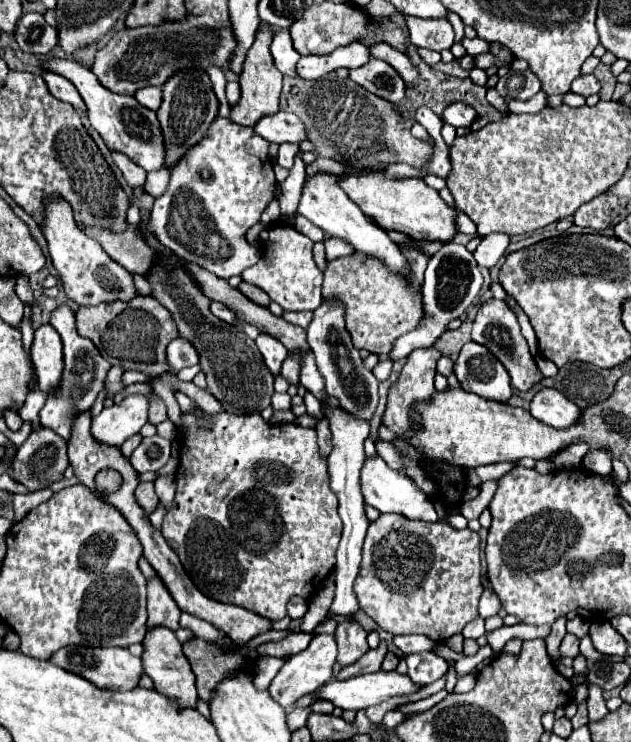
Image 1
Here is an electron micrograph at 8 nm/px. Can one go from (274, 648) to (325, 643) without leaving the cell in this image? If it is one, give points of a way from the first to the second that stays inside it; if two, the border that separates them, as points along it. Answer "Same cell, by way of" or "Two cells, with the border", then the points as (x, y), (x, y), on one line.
Two cells, with the border (287, 659), (306, 650), (315, 634)

